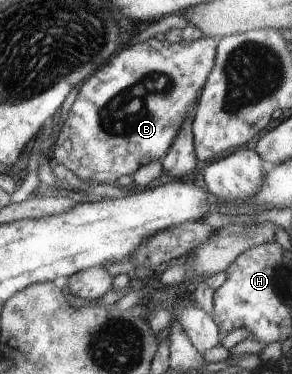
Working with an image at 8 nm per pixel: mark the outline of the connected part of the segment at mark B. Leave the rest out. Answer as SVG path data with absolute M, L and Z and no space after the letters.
M203 35L198 40L176 44L151 38L145 43L120 48L103 69L90 75L78 91L52 149L54 164L63 164L83 181L115 186L123 175L135 175L144 165L168 155L188 116L196 109L200 93L216 67L220 37Z

